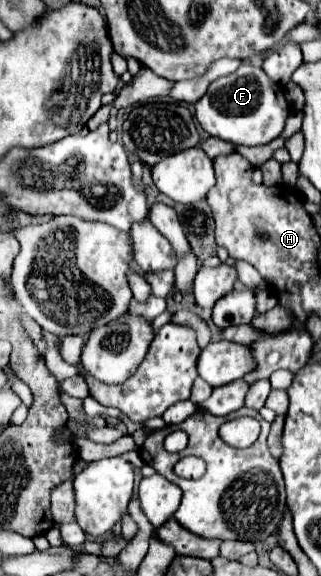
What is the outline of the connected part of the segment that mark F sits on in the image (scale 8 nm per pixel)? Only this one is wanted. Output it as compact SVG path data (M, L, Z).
M243 63L235 73L219 77L207 87L207 93L195 103L195 117L209 135L235 145L253 147L265 145L283 133L289 117L289 103L283 87L269 79L259 65Z

